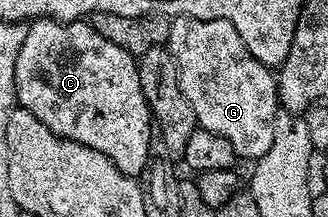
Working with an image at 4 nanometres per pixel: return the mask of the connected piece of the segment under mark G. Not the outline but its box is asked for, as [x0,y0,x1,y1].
[166,17,280,159]

